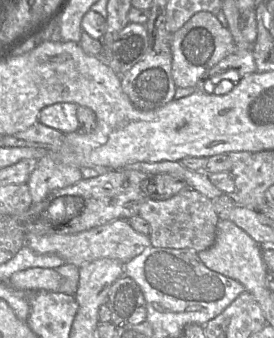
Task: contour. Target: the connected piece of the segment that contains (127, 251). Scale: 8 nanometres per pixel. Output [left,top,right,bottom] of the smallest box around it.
[26,219,151,268]

